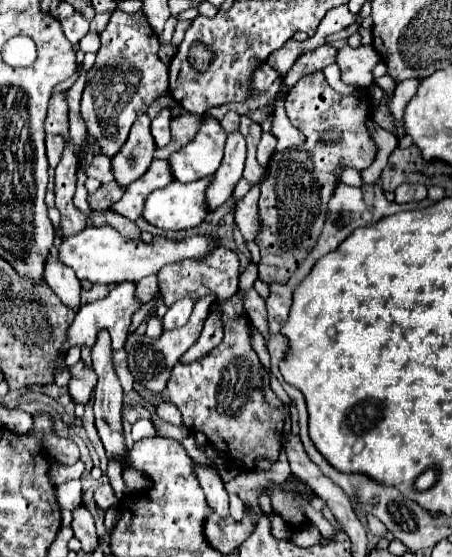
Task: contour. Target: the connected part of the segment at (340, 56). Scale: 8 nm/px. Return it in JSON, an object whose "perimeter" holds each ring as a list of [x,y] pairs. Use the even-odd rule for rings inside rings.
{"perimeter":[[[373,45],[361,47],[341,47],[337,53],[337,65],[341,67],[341,79],[347,85],[371,87],[373,85],[373,67],[381,61],[381,55]]]}

